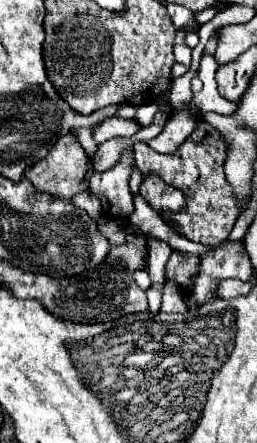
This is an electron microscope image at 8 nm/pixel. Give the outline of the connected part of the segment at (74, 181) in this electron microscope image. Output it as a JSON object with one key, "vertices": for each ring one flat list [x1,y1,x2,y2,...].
{"vertices":[[64,134,56,140,56,144,50,148,50,154,42,158,42,162,36,162,30,166,24,174,24,178,44,194,58,194,59,197,68,197,88,190,89,180,92,176,92,162,88,154,82,150,80,142,72,134]]}

